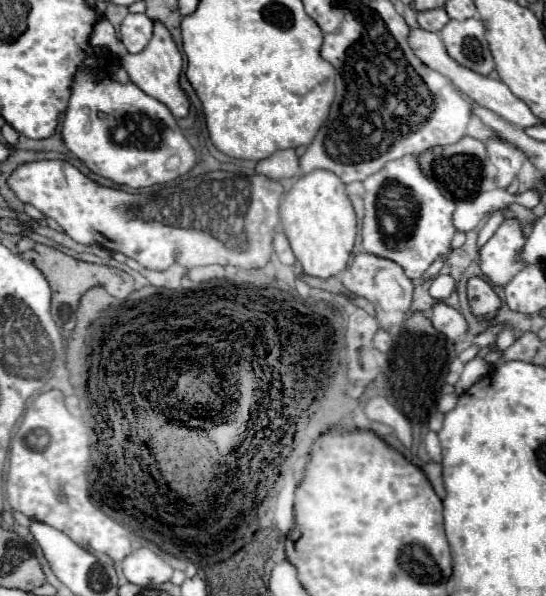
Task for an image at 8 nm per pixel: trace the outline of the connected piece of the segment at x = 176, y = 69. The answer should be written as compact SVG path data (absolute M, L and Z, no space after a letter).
M155 22L155 34L153 34L149 46L145 46L145 50L135 56L121 58L121 64L127 70L131 82L137 88L141 88L145 94L149 94L151 98L163 102L177 120L189 116L189 98L179 84L179 76L183 72L183 58L181 58L181 52L177 50L169 30L165 30L165 26L161 26L161 22Z

